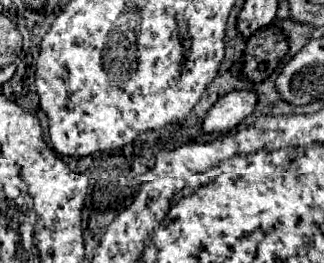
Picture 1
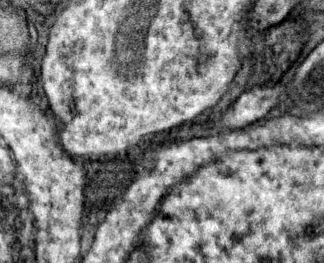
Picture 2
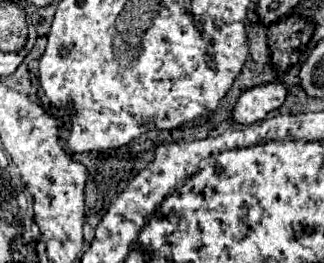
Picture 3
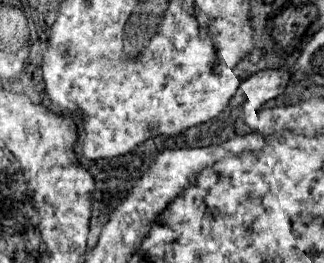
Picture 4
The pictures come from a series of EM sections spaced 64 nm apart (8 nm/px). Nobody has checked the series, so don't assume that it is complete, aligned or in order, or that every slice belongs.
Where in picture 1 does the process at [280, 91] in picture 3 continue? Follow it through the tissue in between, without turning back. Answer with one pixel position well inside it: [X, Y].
[236, 107]

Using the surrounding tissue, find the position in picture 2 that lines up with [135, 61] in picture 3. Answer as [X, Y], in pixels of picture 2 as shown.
[137, 60]

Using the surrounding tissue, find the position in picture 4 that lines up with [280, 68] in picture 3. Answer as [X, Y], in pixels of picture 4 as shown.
[274, 59]

